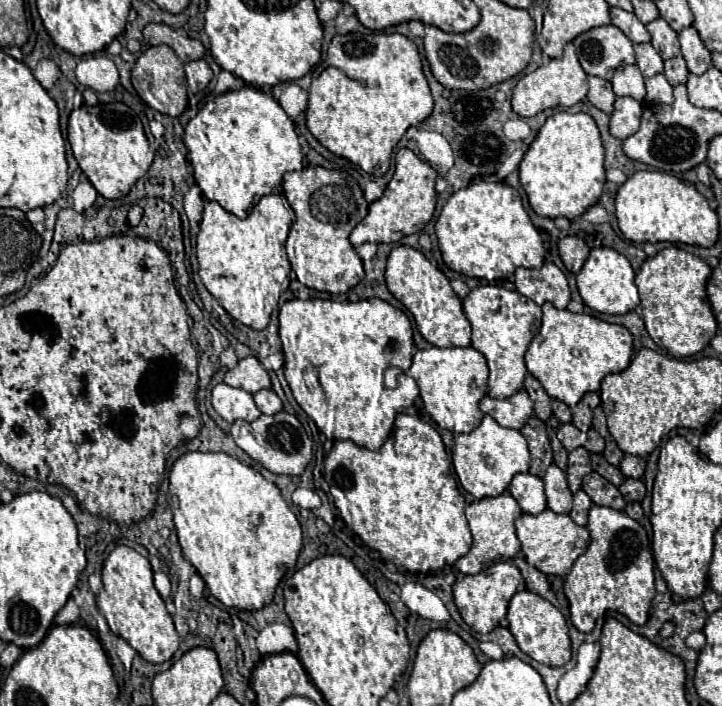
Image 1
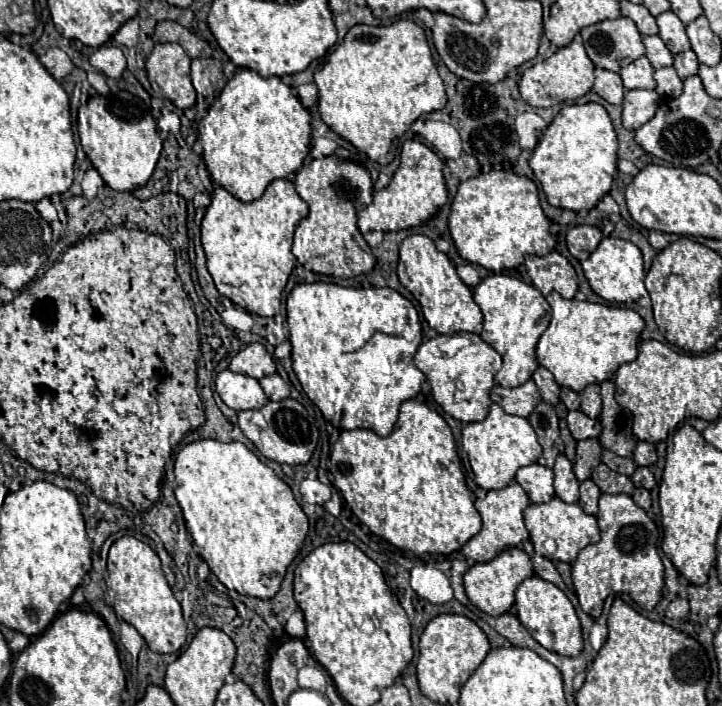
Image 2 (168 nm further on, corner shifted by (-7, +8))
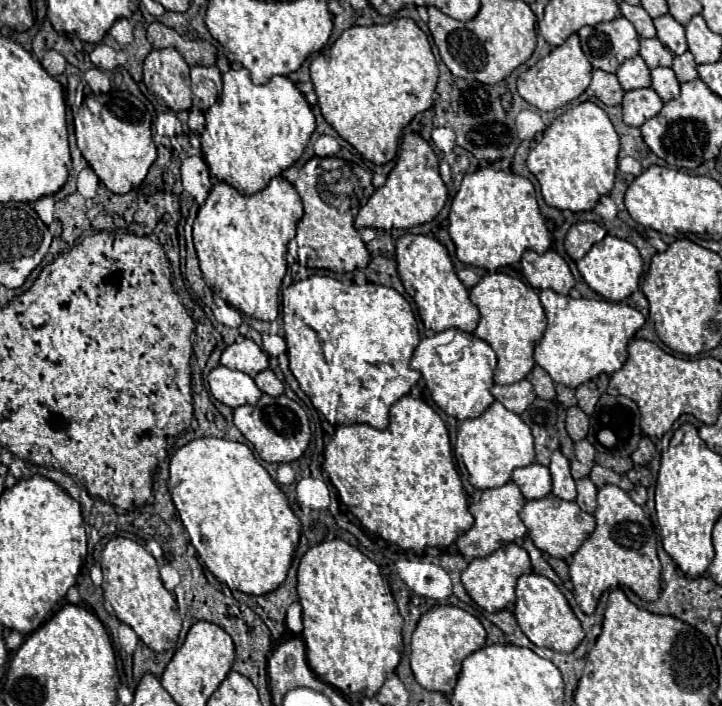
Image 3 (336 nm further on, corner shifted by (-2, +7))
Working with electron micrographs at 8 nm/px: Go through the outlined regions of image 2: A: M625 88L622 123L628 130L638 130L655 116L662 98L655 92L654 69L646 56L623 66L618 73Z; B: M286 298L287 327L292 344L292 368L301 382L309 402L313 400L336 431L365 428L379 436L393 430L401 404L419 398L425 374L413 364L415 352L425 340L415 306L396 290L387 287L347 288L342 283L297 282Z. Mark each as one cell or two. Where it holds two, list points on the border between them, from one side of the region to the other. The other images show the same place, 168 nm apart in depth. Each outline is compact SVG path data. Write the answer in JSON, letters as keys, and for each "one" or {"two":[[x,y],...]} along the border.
{"A":{"two":[[654,89],[636,88],[625,91]]},"B":"one"}

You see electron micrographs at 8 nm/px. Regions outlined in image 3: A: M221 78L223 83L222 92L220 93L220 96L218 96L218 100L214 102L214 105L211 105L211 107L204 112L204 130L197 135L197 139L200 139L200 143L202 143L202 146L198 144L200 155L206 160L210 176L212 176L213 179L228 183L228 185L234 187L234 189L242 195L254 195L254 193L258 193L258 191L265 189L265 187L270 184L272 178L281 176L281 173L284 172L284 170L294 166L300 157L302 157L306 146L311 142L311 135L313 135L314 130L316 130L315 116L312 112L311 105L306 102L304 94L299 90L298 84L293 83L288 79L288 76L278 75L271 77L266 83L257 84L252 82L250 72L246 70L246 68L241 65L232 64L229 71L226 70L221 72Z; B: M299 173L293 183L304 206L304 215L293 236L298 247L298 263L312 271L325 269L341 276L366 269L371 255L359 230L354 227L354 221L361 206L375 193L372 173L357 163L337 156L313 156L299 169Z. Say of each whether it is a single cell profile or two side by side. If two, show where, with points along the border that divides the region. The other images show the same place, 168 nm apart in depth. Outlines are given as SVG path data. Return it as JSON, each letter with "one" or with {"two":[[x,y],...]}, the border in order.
{"A":"one","B":"one"}

